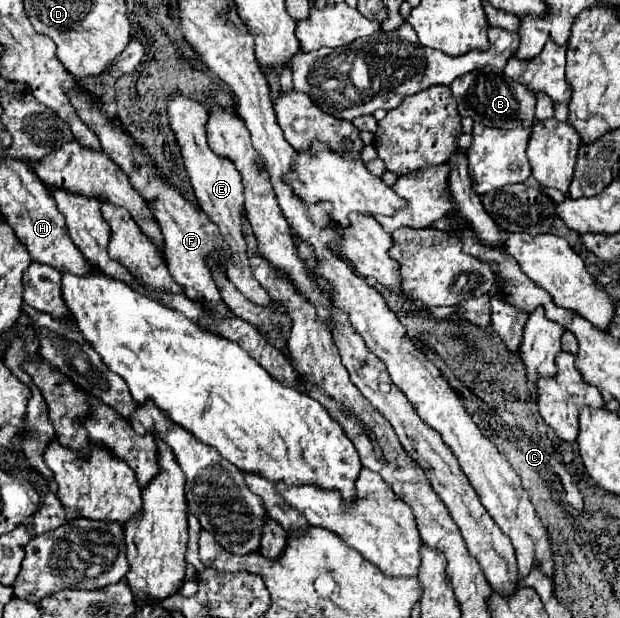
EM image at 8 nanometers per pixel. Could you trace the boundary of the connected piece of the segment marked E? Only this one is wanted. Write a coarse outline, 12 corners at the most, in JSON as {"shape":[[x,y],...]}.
{"shape":[[168,102],[198,204],[230,246],[226,276],[250,302],[272,304],[254,280],[244,238],[242,176],[210,150],[208,112]]}

